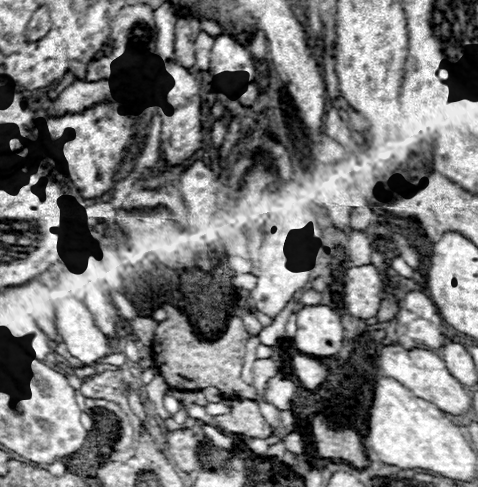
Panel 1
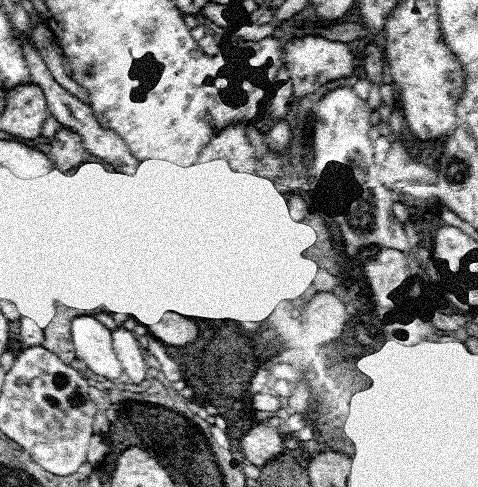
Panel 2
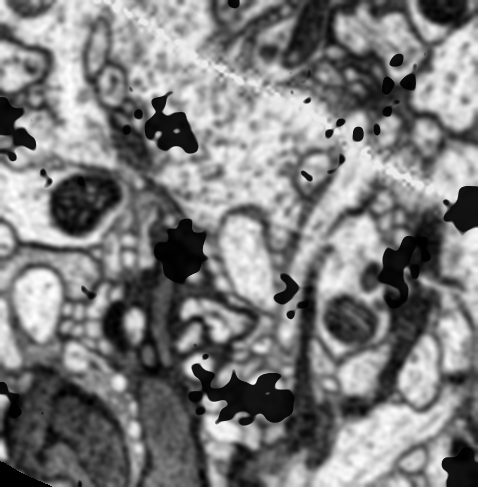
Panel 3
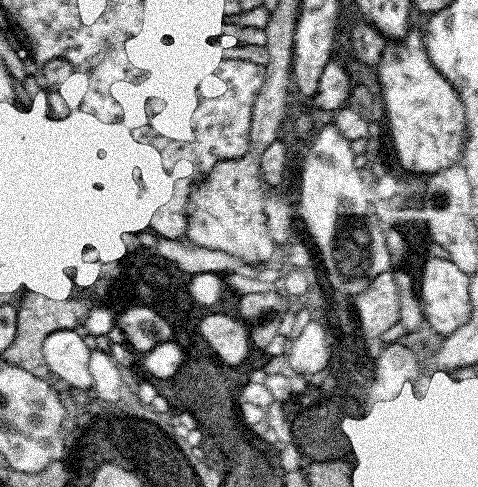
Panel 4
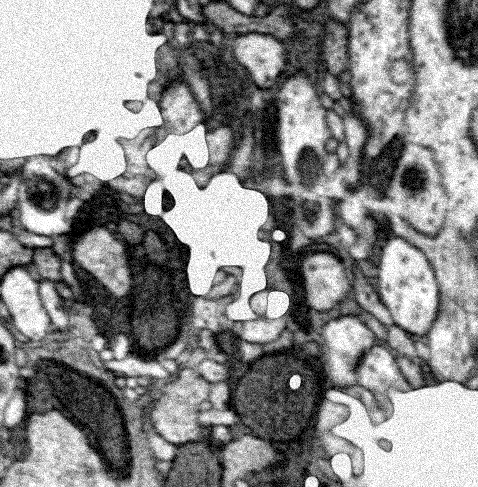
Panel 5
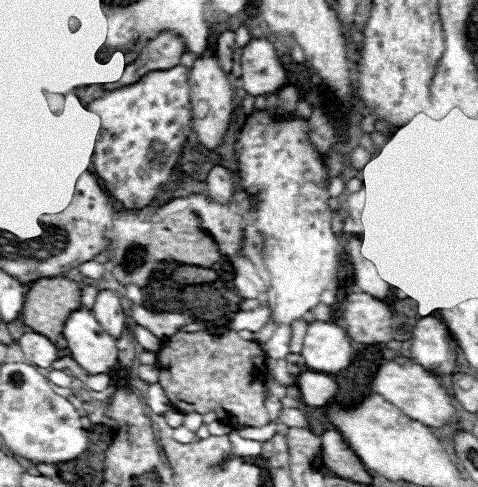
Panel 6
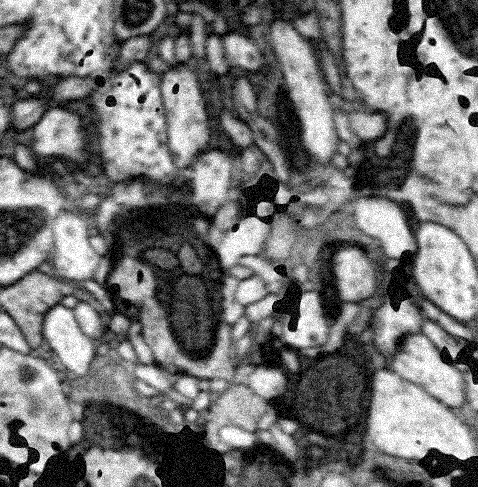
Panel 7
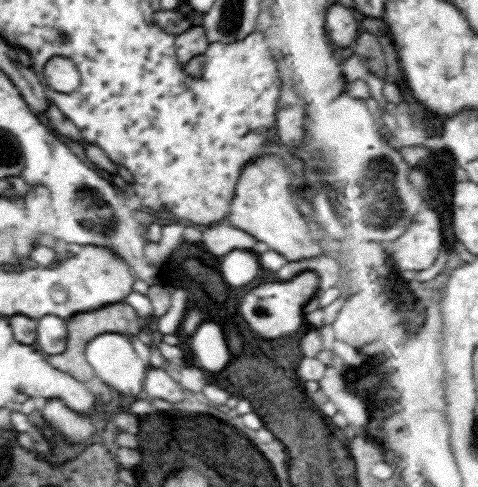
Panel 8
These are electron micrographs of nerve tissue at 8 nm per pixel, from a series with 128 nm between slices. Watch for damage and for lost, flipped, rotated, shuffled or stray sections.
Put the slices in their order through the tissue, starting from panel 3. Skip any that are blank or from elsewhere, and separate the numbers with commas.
3, 8, 4, 2, 5, 7, 1, 6

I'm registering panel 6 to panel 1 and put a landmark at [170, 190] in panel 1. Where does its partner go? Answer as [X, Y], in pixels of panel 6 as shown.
[203, 199]

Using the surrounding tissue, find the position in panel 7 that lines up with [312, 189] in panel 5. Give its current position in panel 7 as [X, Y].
[335, 190]

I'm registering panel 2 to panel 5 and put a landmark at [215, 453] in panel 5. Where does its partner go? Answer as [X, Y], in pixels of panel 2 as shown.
[302, 473]

